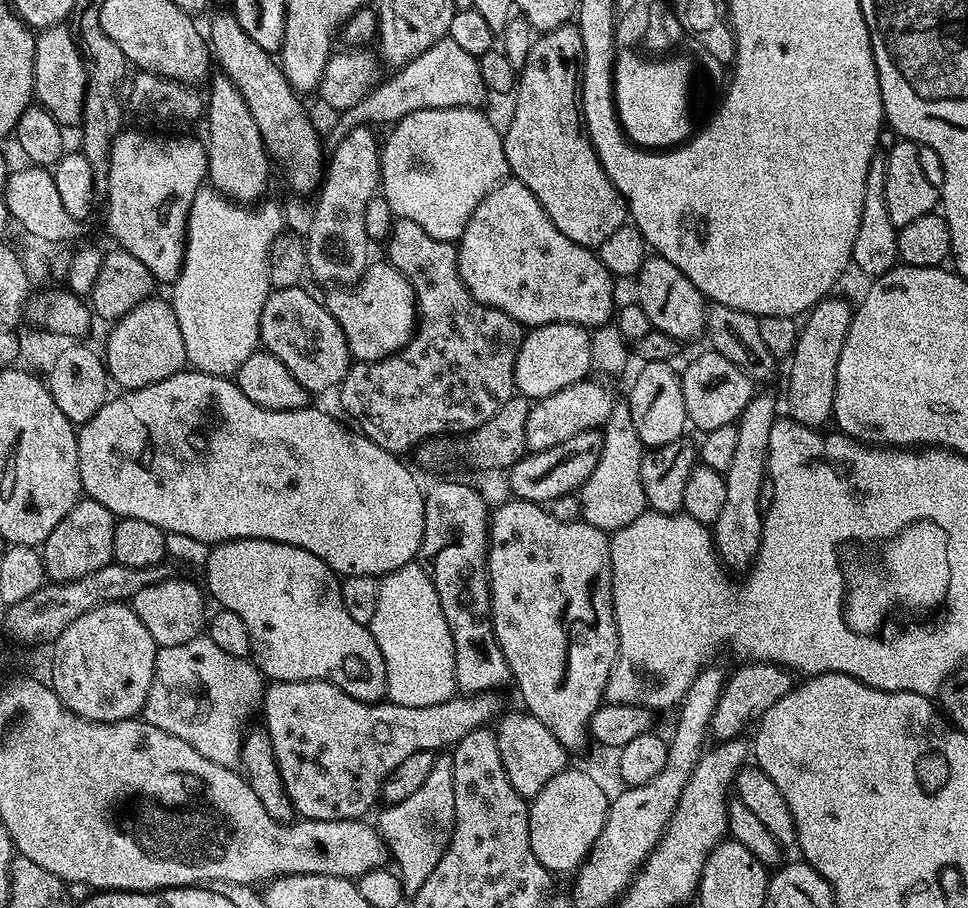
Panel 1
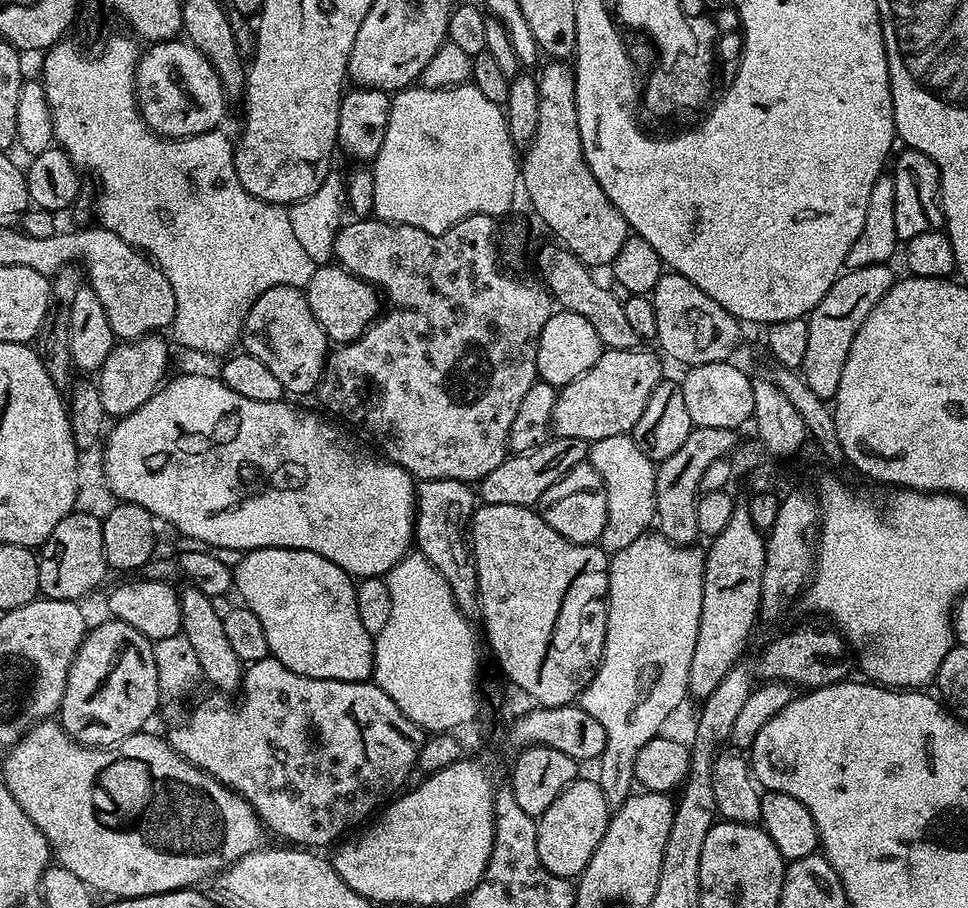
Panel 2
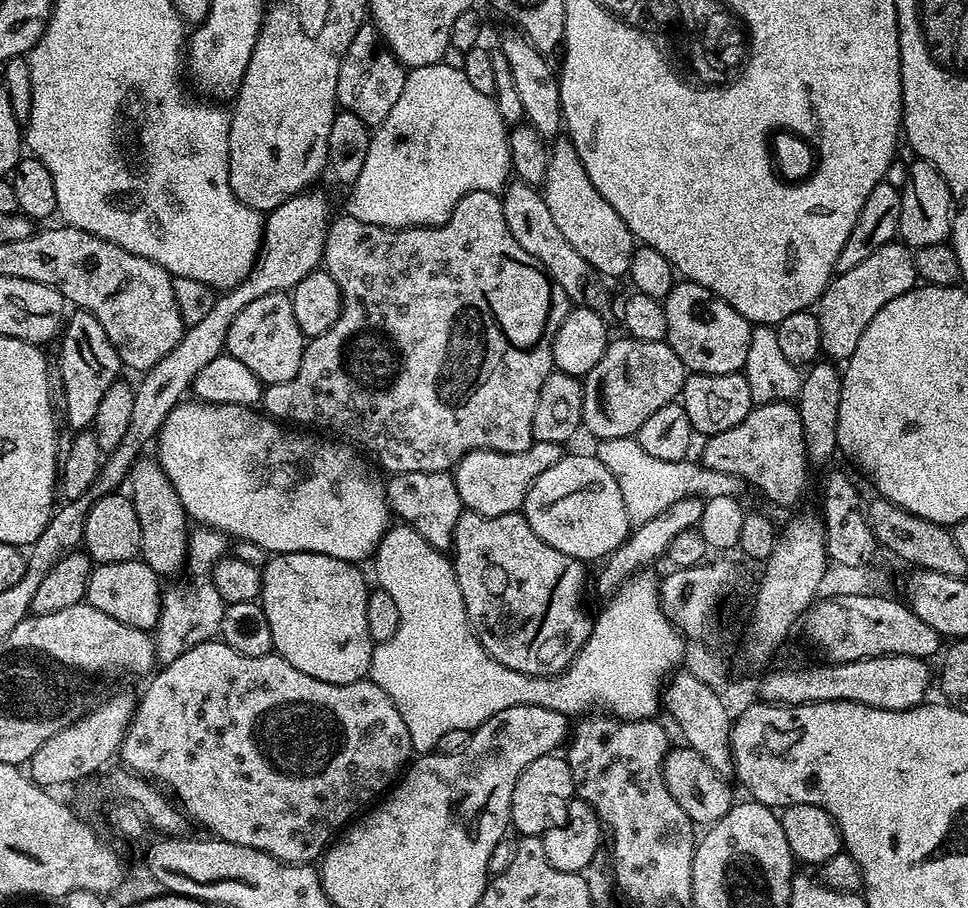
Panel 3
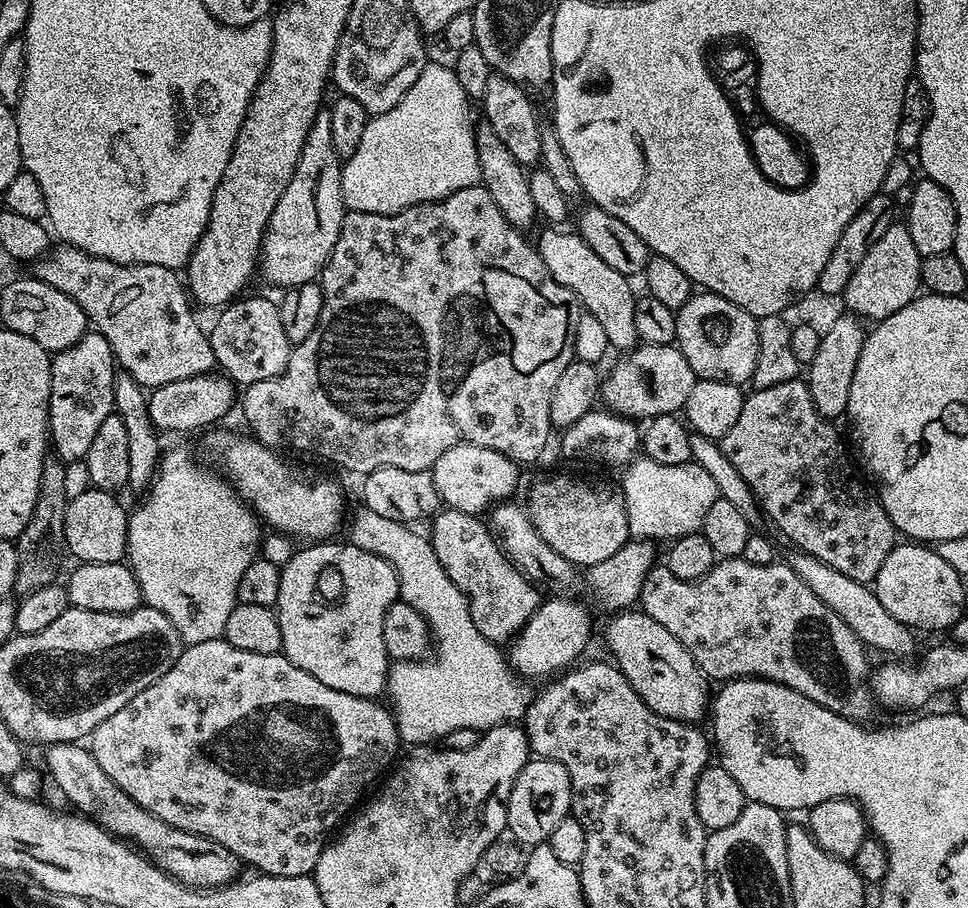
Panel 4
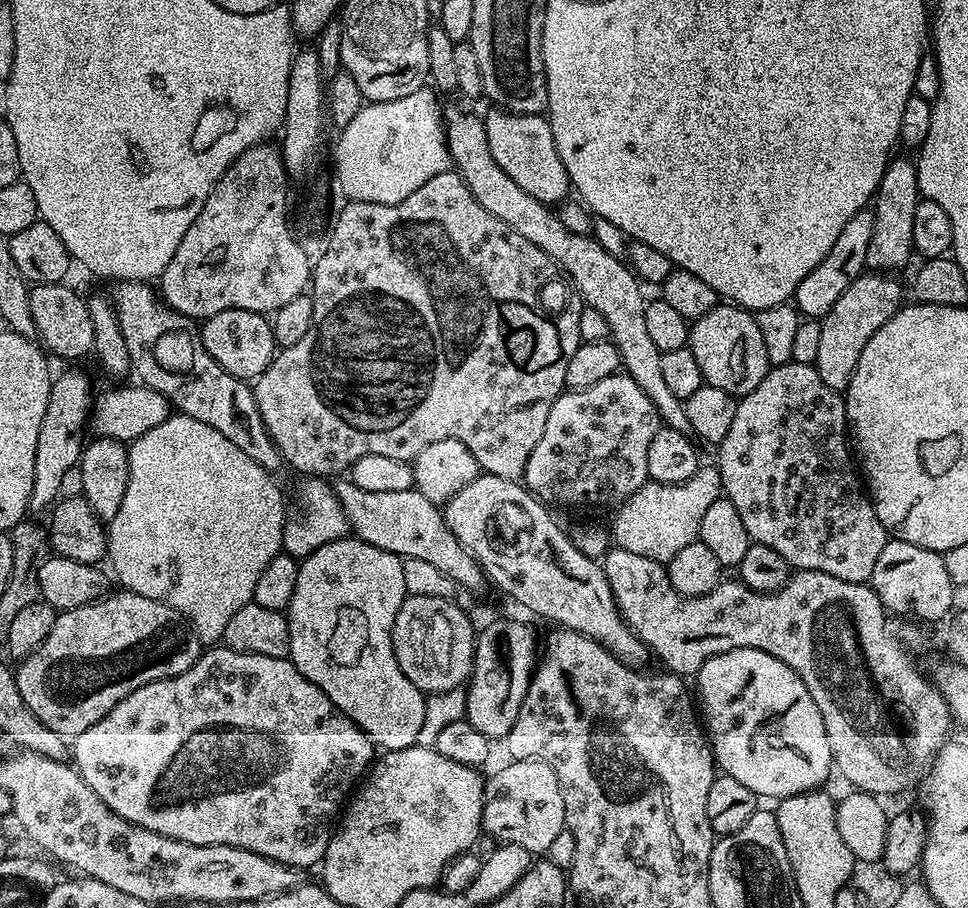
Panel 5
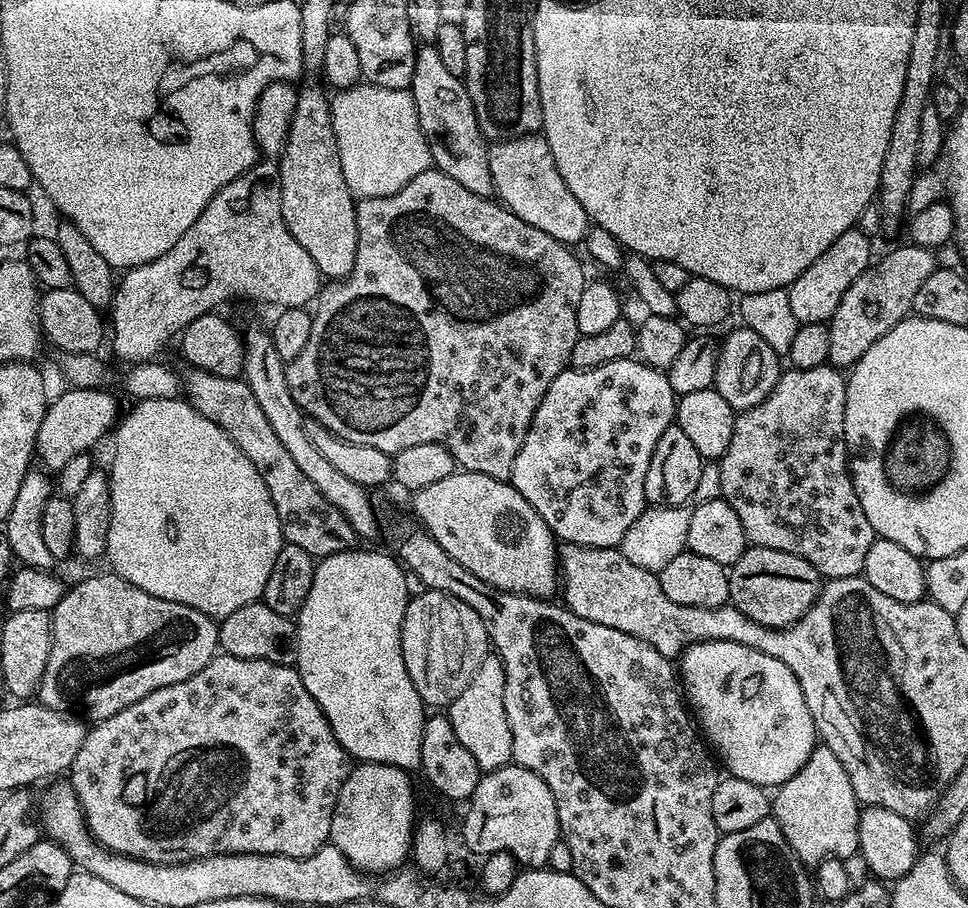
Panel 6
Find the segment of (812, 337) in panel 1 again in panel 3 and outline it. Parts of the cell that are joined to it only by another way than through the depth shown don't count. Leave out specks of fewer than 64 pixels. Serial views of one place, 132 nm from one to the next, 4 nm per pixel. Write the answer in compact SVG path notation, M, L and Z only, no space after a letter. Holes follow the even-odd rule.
M900 242L884 244L866 262L858 262L854 270L833 275L828 288L818 301L818 315L822 330L821 353L836 362L846 362L858 350L858 338L870 326L874 314L894 298L917 287L918 277L912 261L913 249Z

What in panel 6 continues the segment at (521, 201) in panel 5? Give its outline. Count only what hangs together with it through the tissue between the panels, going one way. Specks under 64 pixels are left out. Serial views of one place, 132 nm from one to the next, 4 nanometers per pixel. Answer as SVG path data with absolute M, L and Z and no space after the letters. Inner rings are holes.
M420 44L417 47L410 91L414 98L414 110L418 110L418 126L422 126L422 134L432 155L432 164L454 178L454 182L466 186L470 194L491 197L489 141L485 140L478 126L467 84L442 66L442 57L438 55L435 44Z

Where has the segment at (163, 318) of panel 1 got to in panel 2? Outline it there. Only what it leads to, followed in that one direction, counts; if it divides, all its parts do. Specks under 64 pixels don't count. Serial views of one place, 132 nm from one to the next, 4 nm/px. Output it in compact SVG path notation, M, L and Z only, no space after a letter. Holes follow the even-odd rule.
M153 334L117 343L106 358L106 362L102 362L98 373L98 387L105 417L129 416L134 410L138 410L138 406L145 404L156 393L156 389L165 383L169 375L168 344L162 337L163 335Z

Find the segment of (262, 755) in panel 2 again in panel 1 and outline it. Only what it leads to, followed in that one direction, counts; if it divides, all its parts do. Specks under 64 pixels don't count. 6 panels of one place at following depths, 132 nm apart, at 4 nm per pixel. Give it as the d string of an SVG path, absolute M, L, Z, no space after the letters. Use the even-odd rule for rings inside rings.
M277 680L264 689L263 727L272 743L284 789L297 817L306 820L358 820L367 817L376 800L378 804L386 778L395 768L402 766L410 754L436 754L451 749L475 728L491 725L505 711L500 695L496 690L457 694L446 702L438 702L438 706L402 706L391 702L367 704L358 698L350 698L350 694L328 680Z

